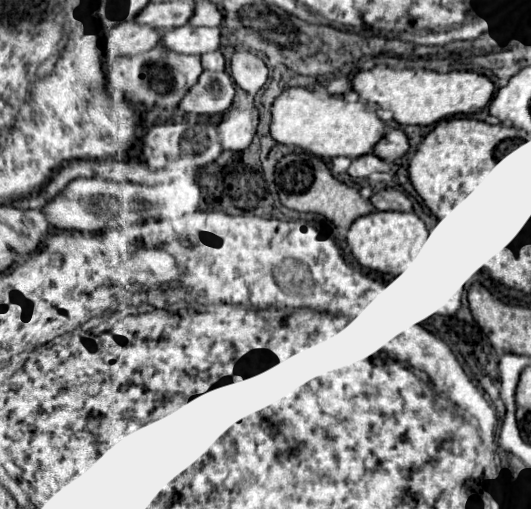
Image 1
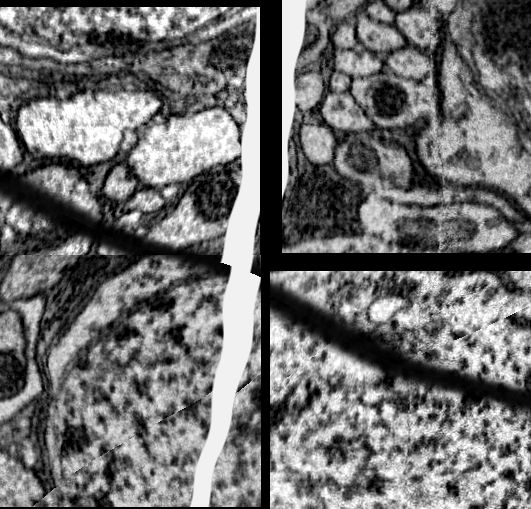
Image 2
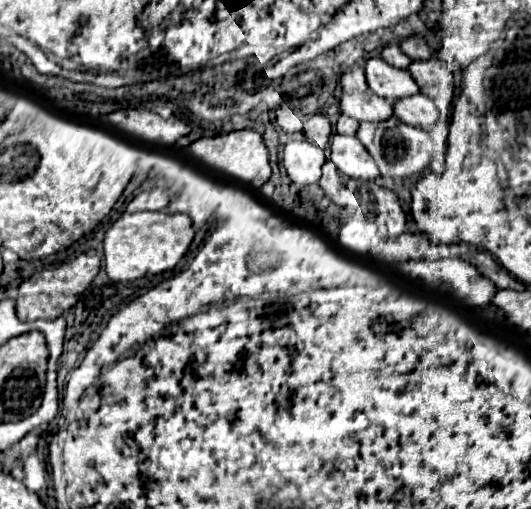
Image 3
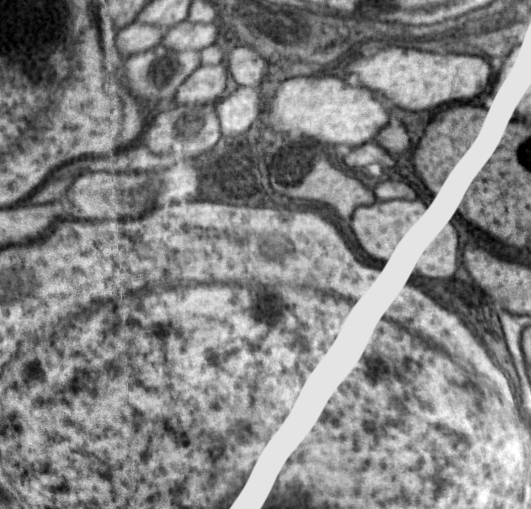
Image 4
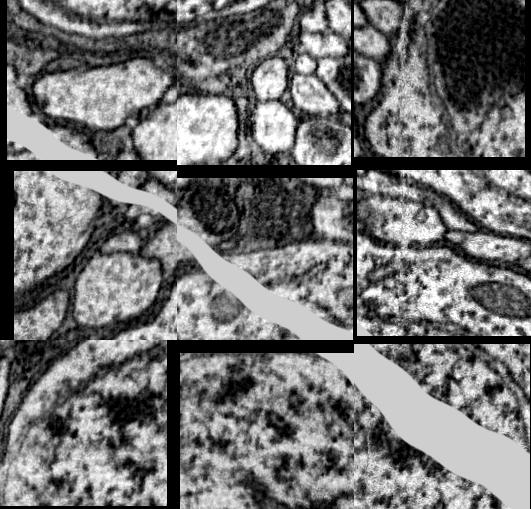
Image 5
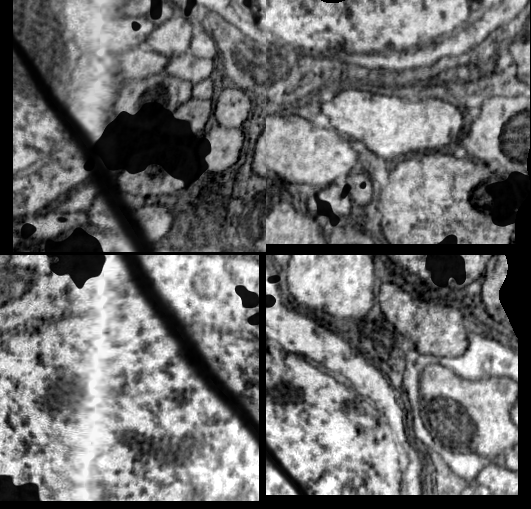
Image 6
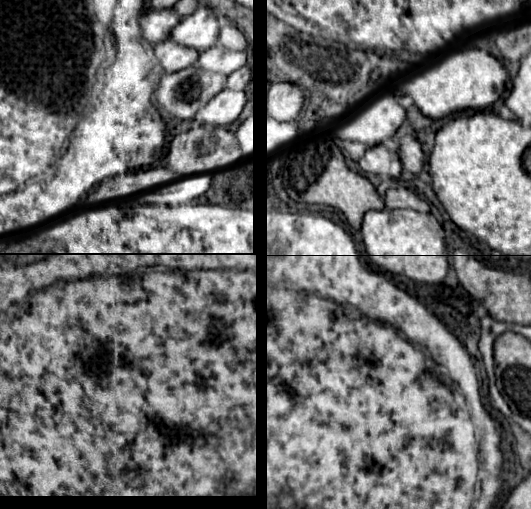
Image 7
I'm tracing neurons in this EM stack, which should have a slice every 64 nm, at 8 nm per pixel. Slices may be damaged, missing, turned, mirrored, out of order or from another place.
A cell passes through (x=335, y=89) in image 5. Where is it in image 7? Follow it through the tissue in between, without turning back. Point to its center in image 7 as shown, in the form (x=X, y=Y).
(x=185, y=92)

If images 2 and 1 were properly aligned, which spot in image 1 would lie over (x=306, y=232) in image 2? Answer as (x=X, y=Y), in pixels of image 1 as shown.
(x=249, y=210)

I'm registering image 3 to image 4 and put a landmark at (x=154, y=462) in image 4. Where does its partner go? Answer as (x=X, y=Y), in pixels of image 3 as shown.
(x=394, y=469)

